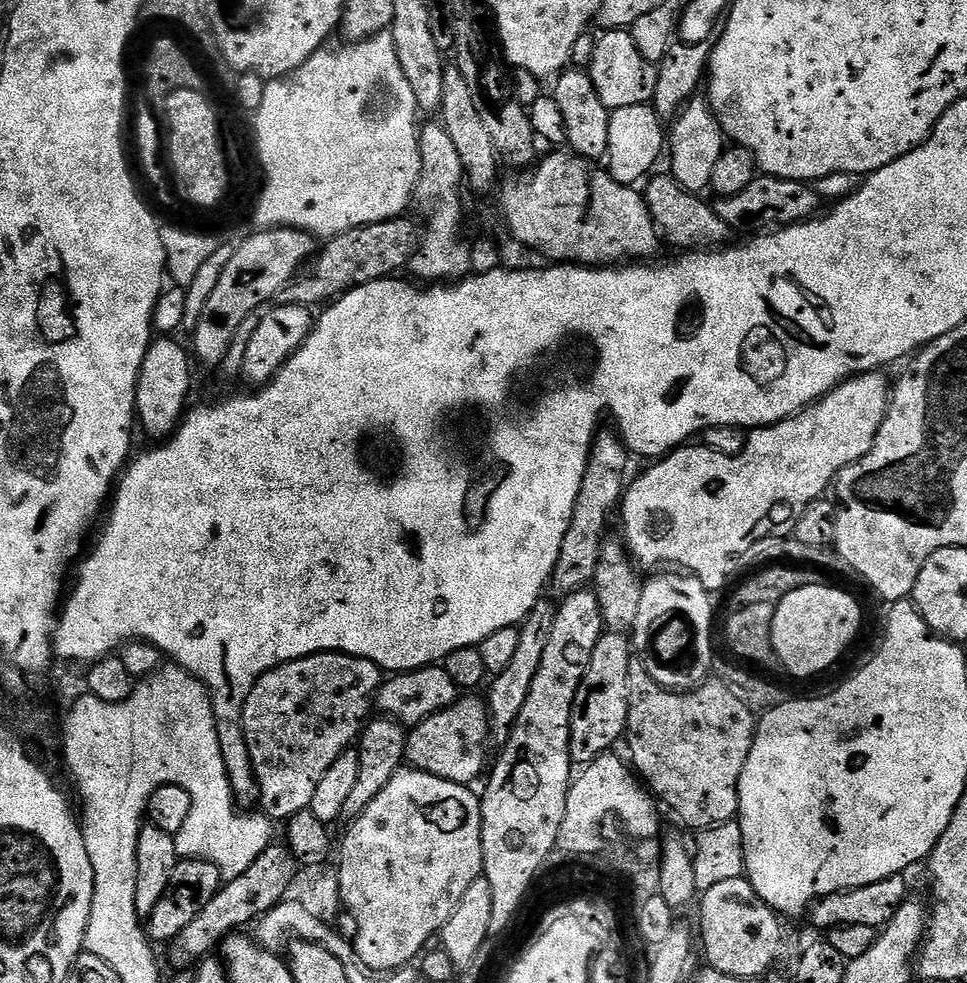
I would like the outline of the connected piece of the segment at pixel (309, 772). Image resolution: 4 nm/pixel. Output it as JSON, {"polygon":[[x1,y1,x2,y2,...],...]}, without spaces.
{"polygon":[[319,652,313,656,304,656,300,660,292,660,288,664,279,664,277,668,271,668,257,682,254,690,250,690,250,694,244,703,242,722,244,723,246,746,250,750,250,762,254,766,254,774,256,775,258,804,262,809,263,815,273,822,279,822,279,820,280,822,287,822,294,814,312,807,314,789,318,787,318,782,322,782,322,777,326,774,326,770,330,770,330,766,335,760,344,751,357,743,360,733,364,731,364,725,368,723,370,717,373,715,374,701,380,691,381,683,382,669,373,660,366,660,362,656,348,656,345,652]]}

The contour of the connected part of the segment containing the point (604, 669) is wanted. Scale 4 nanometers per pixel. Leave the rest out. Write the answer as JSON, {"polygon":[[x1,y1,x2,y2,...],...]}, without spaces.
{"polygon":[[615,630,605,631,598,646,594,646,594,654,590,658,590,666,582,678,582,686,578,686,578,694,574,694,574,706,570,714,570,754,573,765,585,766,604,752,611,752,615,744,625,739,628,730,628,675,630,674,630,658,634,649,625,633]]}

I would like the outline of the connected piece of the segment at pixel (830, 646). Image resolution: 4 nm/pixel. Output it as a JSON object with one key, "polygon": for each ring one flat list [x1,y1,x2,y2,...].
{"polygon":[[827,583,811,584,794,590,794,594,786,594,776,605,774,622,772,623,772,641,776,651,776,659,792,676,816,676,824,672,844,651,848,643,856,636,860,628,860,604,848,592,840,588,828,588]]}

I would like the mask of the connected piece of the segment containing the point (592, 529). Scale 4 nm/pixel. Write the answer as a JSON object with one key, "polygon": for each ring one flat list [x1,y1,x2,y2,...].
{"polygon":[[597,431,592,440,592,449,588,455,588,469,582,478,582,486,578,490,578,502,574,502,574,514,570,518,570,526,566,530,566,538,562,538,562,550,558,554,556,568,550,581,551,591,563,598,571,592,587,589,595,581,600,551,606,539,604,531,608,528,608,519,614,516,621,503,626,487,624,475,628,472,630,453,624,446,623,439,615,431]]}

